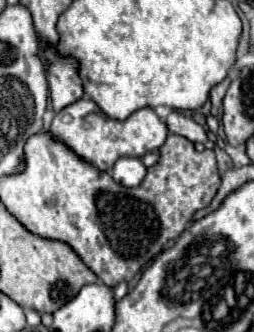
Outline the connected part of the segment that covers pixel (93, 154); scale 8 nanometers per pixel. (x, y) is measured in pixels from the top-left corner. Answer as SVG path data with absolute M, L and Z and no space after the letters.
M81 98L55 114L49 126L49 134L55 140L63 142L81 160L93 164L101 172L109 172L121 156L129 154L133 158L141 158L147 152L159 150L167 138L167 126L157 118L157 114L151 108L137 110L127 120L121 122L107 118L91 98Z

